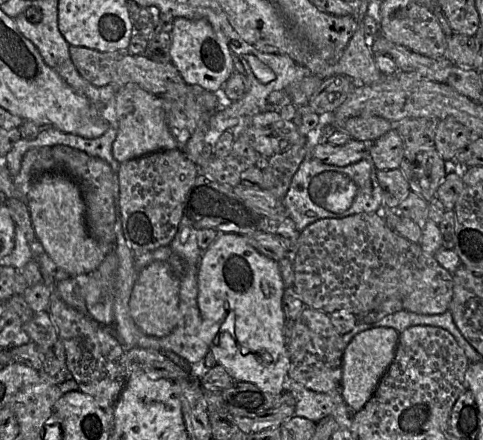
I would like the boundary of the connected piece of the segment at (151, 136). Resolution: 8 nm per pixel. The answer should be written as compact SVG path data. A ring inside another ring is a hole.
M130 83L117 90L115 109L118 127L112 145L112 155L119 163L158 151L177 149L177 143L167 125L162 97L150 94L138 85Z

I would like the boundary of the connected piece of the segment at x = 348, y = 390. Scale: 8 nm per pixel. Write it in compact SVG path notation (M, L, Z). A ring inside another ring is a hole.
M373 327L356 334L343 351L340 392L353 411L361 410L373 395L381 377L392 363L399 333L391 327Z

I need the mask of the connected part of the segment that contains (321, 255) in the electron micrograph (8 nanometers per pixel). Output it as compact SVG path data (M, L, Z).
M361 212L343 218L324 218L308 225L300 234L297 248L292 254L293 288L305 307L330 314L347 310L366 315L377 311L383 301L397 297L402 309L426 315L442 314L450 307L453 297L453 274L443 268L433 255L425 253L414 243L389 227L383 212Z

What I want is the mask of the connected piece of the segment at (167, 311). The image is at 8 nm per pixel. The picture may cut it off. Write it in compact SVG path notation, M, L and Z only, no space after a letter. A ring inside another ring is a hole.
M153 261L137 275L129 301L130 315L138 328L146 335L164 337L177 324L179 284L171 267L164 261Z

